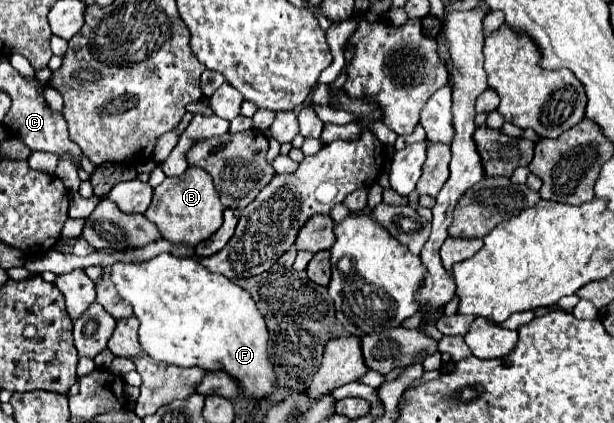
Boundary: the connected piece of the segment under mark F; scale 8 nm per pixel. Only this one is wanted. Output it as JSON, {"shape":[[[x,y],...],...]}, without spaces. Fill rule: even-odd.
{"shape":[[[171,254],[137,264],[113,264],[111,280],[121,298],[133,306],[139,318],[139,342],[143,350],[167,364],[197,366],[207,372],[223,370],[239,384],[245,400],[261,402],[277,388],[275,364],[269,360],[269,330],[249,292],[223,274],[205,270],[199,260]]]}

